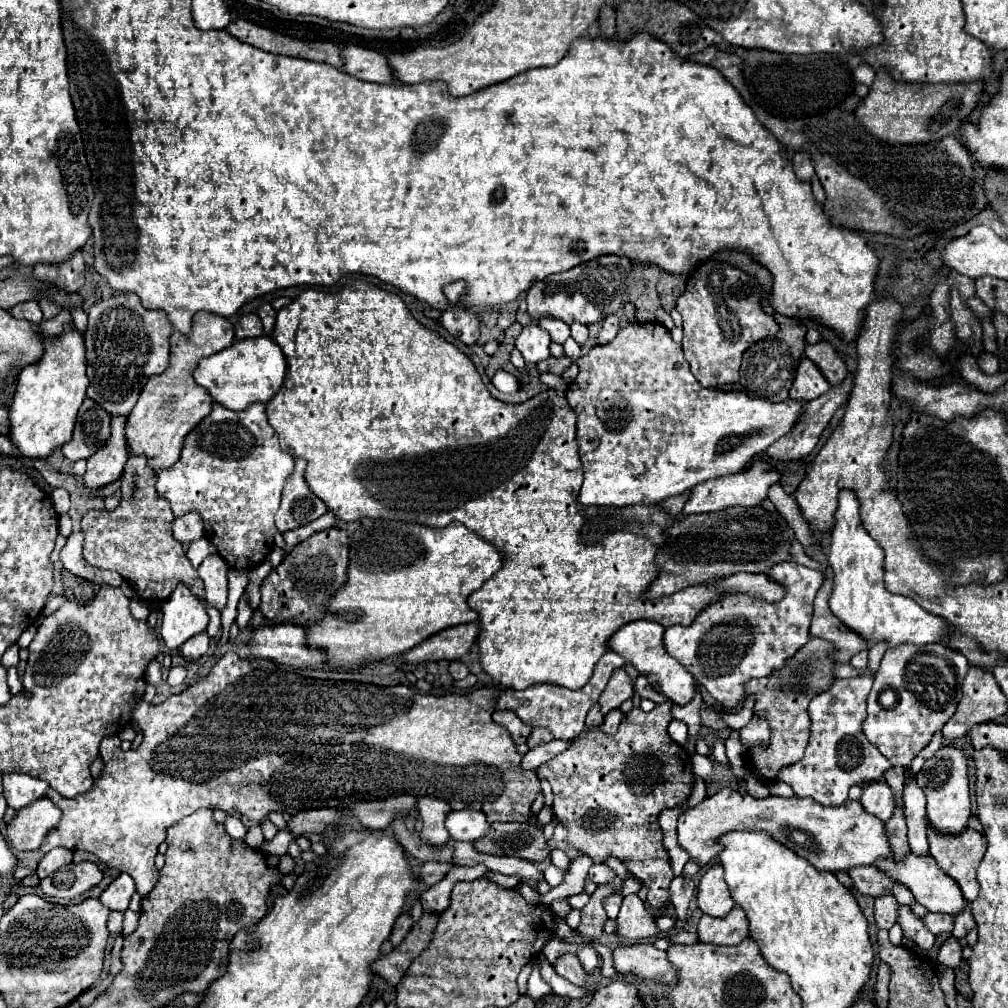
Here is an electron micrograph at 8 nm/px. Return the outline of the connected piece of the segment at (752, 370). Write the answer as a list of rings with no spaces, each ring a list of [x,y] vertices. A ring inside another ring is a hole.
[[[772,312],[772,316],[776,318],[776,324],[780,326],[780,330],[776,332],[774,338],[756,342],[744,352],[742,368],[740,368],[740,386],[752,398],[764,398],[768,402],[784,402],[788,398],[788,390],[792,386],[796,366],[804,358],[806,326],[800,320],[786,318],[778,312]]]

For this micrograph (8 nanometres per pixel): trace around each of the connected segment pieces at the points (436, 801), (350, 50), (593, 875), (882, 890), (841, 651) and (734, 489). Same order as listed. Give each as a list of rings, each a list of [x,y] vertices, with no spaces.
[[[420,796],[416,798],[416,810],[420,814],[420,820],[424,822],[424,828],[420,832],[420,838],[424,844],[432,846],[442,846],[450,840],[450,834],[444,826],[444,818],[452,808],[448,802],[442,798],[432,798],[432,796]]]
[[[338,44],[338,46],[344,46],[342,70],[346,74],[356,76],[358,80],[366,80],[366,82],[380,82],[380,84],[394,82],[388,60],[376,50],[362,48],[356,44]]]
[[[592,864],[590,866],[590,880],[594,884],[604,884],[614,878],[614,872],[602,872],[602,864]]]
[[[856,866],[856,870],[848,870],[848,876],[854,882],[854,888],[860,894],[880,896],[890,894],[890,888],[896,884],[892,878],[884,876],[876,866]]]
[[[828,568],[828,580],[822,584],[814,600],[814,618],[810,626],[810,636],[828,640],[834,646],[834,654],[832,654],[834,662],[846,664],[856,652],[864,650],[866,644],[858,634],[854,634],[844,624],[840,624],[840,620],[830,612],[828,608],[830,592],[832,592],[832,572]]]
[[[758,460],[744,468],[740,474],[730,474],[728,478],[714,478],[708,482],[702,482],[700,486],[692,488],[690,500],[684,504],[684,514],[702,514],[702,512],[720,512],[730,506],[744,506],[754,508],[760,506],[768,498],[768,490],[772,484],[780,482],[778,470],[764,460]]]

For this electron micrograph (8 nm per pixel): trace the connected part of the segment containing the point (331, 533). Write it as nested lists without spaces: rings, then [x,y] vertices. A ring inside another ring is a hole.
[[[328,528],[316,532],[308,540],[300,542],[286,562],[276,566],[264,580],[260,592],[260,610],[270,622],[294,622],[322,620],[324,602],[344,584],[348,570],[348,536],[342,528]]]

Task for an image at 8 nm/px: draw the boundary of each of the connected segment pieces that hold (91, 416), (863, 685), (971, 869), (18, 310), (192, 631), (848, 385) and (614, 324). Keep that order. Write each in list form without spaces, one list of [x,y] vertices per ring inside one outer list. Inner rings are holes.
[[[86,398],[78,412],[74,436],[70,442],[62,446],[62,454],[72,462],[88,460],[108,438],[110,438],[110,414],[90,398]]]
[[[856,676],[846,680],[834,680],[832,686],[812,698],[808,704],[810,714],[810,742],[800,762],[780,770],[780,780],[792,786],[796,796],[814,798],[824,806],[840,806],[848,800],[848,790],[854,784],[868,784],[882,780],[890,768],[888,758],[880,754],[876,746],[868,742],[862,732],[862,720],[866,718],[866,698],[872,688],[872,676]]]
[[[928,828],[928,842],[930,854],[938,866],[958,882],[964,900],[974,902],[980,890],[976,870],[986,852],[986,838],[976,830],[964,830],[960,836],[944,836]]]
[[[22,302],[22,304],[16,304],[10,314],[18,320],[28,320],[32,324],[40,324],[42,322],[42,310],[38,306],[38,302]]]
[[[180,584],[162,604],[162,614],[160,636],[170,650],[178,650],[188,638],[204,632],[208,626],[204,602],[200,604],[186,584]]]
[[[848,376],[840,386],[832,386],[820,398],[806,402],[800,414],[800,422],[772,446],[768,446],[766,454],[772,460],[798,460],[814,450],[822,430],[828,426],[832,414],[846,402],[852,390],[852,378]]]
[[[608,316],[608,318],[604,318],[602,328],[600,328],[598,336],[596,336],[598,344],[608,344],[608,342],[618,334],[618,330],[620,330],[620,320],[618,320],[616,316]]]

